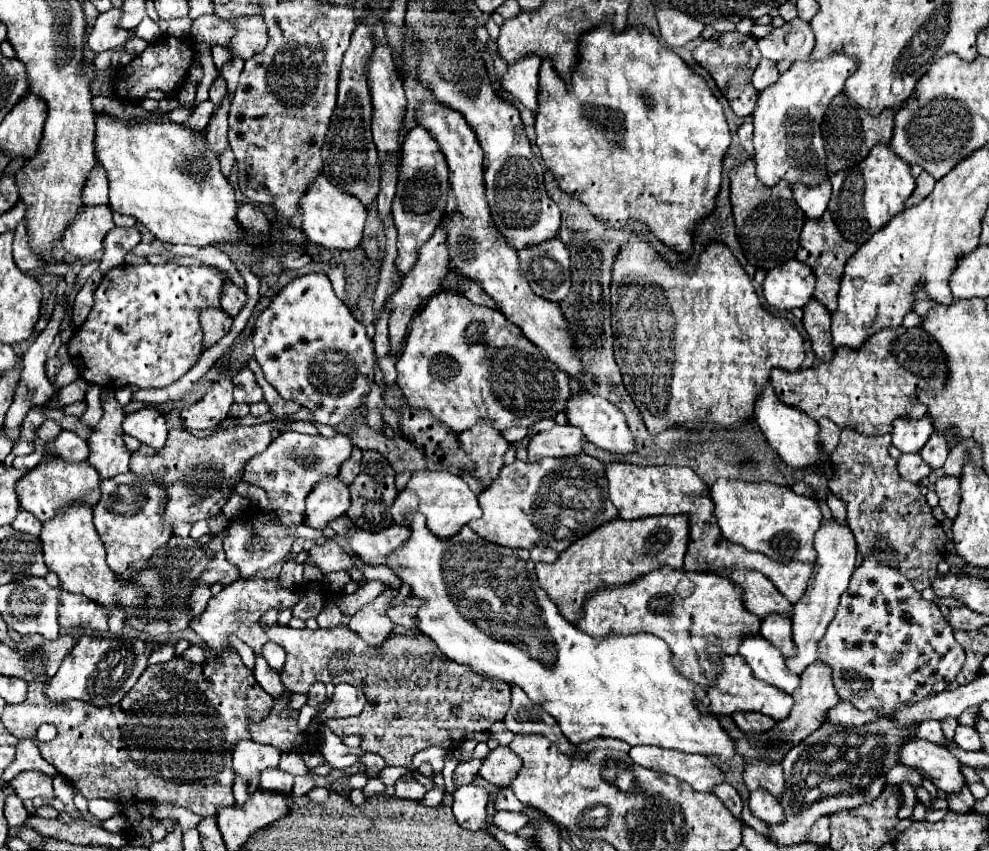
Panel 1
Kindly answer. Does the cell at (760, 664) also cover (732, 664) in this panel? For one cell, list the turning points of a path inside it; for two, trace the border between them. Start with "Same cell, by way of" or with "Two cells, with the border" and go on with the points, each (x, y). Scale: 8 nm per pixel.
Two cells, with the border (738, 654), (745, 659), (747, 666), (752, 670), (756, 679), (765, 681), (774, 687), (782, 688), (782, 691), (792, 694)

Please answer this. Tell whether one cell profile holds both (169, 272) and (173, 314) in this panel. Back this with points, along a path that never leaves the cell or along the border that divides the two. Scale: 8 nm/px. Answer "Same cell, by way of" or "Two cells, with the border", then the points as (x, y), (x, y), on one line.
Same cell, by way of (176, 285), (171, 299), (174, 310)

